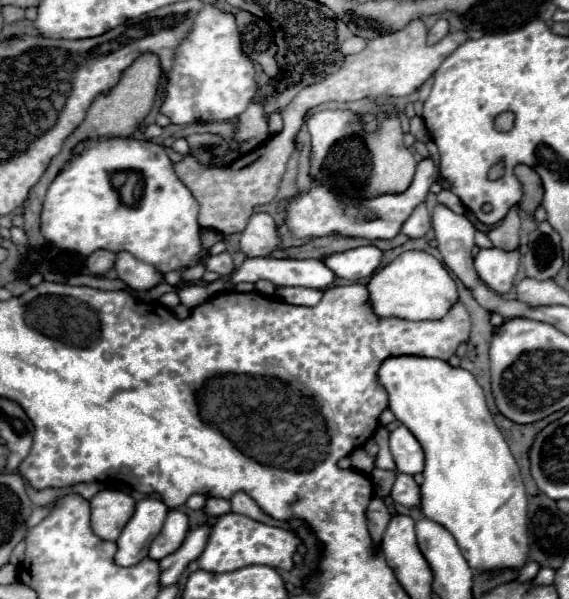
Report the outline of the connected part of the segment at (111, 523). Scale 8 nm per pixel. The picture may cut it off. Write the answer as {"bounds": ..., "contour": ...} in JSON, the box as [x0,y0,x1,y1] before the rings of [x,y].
{"bounds":[92,489,136,541],"contour":[[[104,489],[92,497],[92,529],[100,539],[116,541],[134,513],[136,501],[124,491]]]}

